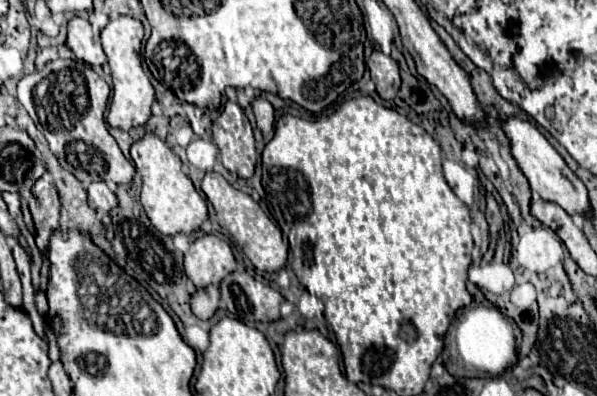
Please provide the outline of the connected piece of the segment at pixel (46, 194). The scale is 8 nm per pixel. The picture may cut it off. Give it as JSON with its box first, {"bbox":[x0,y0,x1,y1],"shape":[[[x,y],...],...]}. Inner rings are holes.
{"bbox":[29,176,61,253],"shape":[[[41,176],[33,184],[31,194],[33,194],[33,200],[29,202],[29,208],[33,212],[33,222],[37,228],[35,240],[37,240],[39,250],[43,253],[48,247],[51,232],[57,228],[61,202],[59,202],[59,194],[53,182],[47,176]]]}

